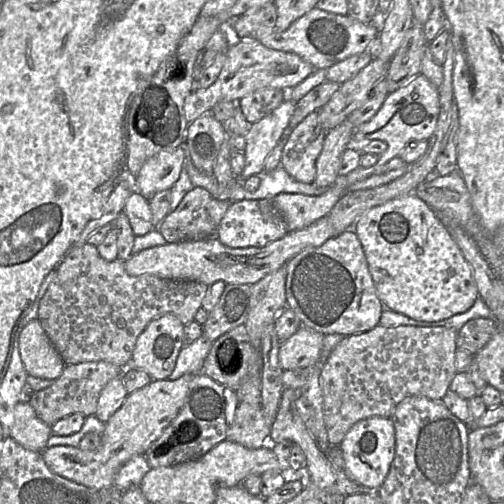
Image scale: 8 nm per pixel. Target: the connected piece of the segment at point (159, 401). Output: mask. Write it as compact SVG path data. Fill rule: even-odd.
M185 374L176 380L152 380L128 394L121 407L105 423L98 449L86 451L78 446L65 445L46 447L41 454L47 467L53 473L89 488L98 491L112 489L119 468L134 455L144 454L178 415L194 375Z

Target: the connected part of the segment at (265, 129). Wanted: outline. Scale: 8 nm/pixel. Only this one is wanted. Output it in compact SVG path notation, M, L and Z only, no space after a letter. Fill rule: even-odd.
M286 98L270 114L250 125L245 135L245 166L238 177L241 182L264 170L267 156L278 144L283 132L288 127L295 108L296 103Z

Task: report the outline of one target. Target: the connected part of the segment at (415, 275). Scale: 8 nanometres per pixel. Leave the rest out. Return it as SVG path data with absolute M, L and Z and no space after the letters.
M414 193L370 209L357 219L352 229L361 242L377 295L384 309L417 321L436 322L463 314L474 305L479 295L470 264L438 217L438 213Z

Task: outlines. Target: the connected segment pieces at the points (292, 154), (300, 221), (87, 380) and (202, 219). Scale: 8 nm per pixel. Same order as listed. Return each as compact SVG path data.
M319 110L307 115L292 131L281 155L281 166L295 180L313 183L316 161L327 132L318 119Z
M381 157L369 168L359 166L344 176L338 176L324 193L319 196L280 193L272 199L274 207L285 220L289 231L299 230L328 216L338 200L348 192L348 188L376 174L381 167Z
M106 361L65 364L61 376L55 379L51 386L31 393L29 403L37 416L50 427L58 420L74 413L85 417L95 415L102 390L111 379L121 376L124 369Z
M194 187L189 191L183 197L177 208L170 211L157 227L167 243L202 241L216 237L216 225L213 224L208 213L208 204L211 199L213 199L213 196L202 187Z

